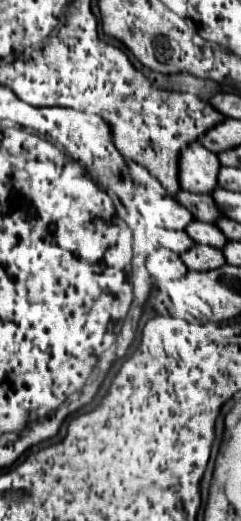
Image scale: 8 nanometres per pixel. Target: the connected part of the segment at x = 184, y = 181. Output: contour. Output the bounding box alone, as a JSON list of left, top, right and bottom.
[178,142,218,194]

